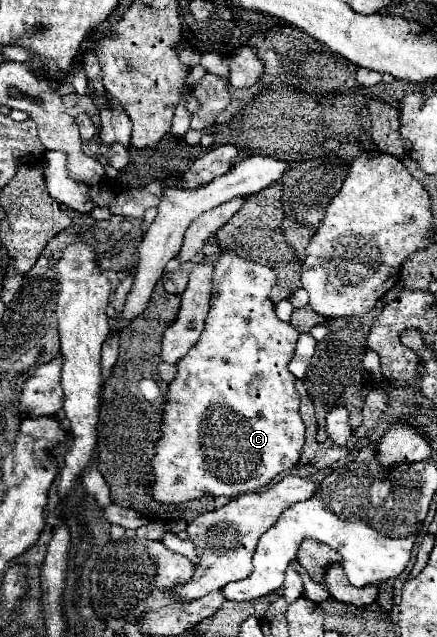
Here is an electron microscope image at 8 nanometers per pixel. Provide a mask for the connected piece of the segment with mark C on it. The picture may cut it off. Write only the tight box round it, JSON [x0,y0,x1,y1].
[153,249,305,503]

